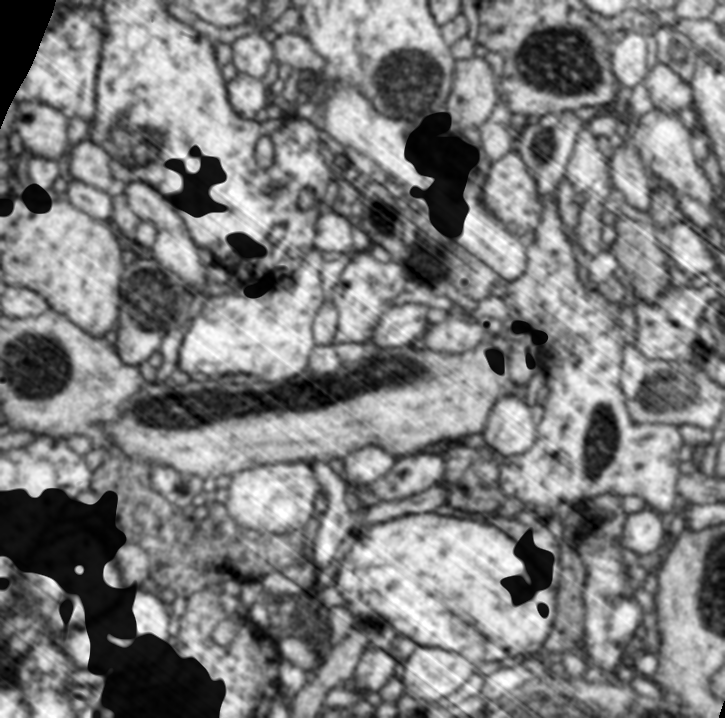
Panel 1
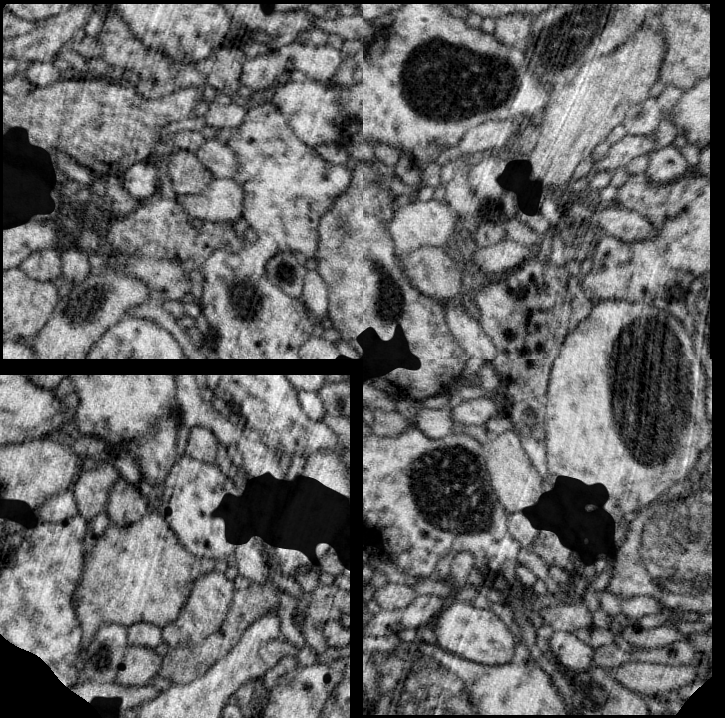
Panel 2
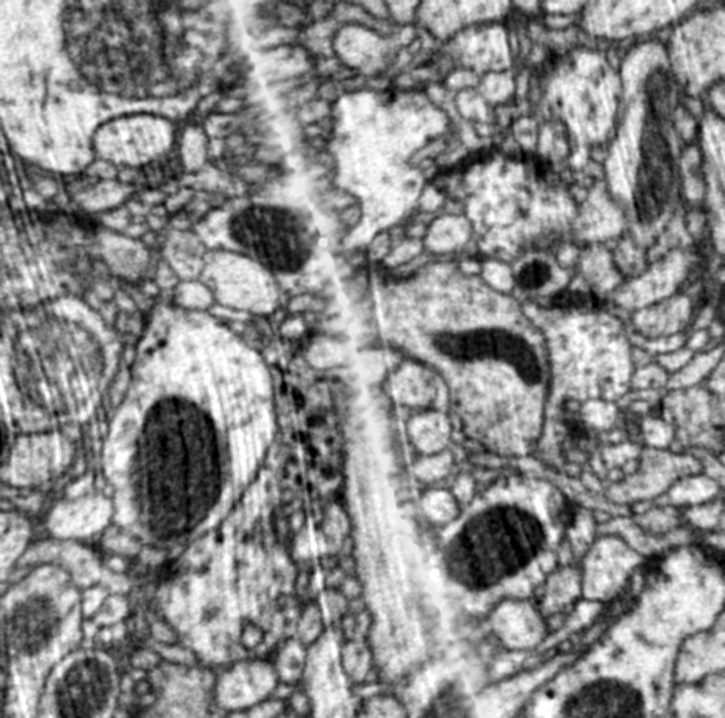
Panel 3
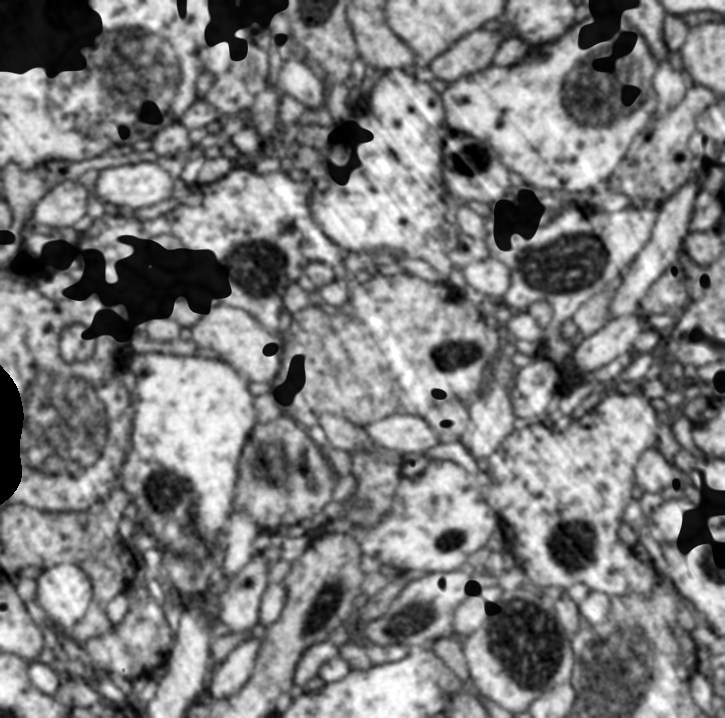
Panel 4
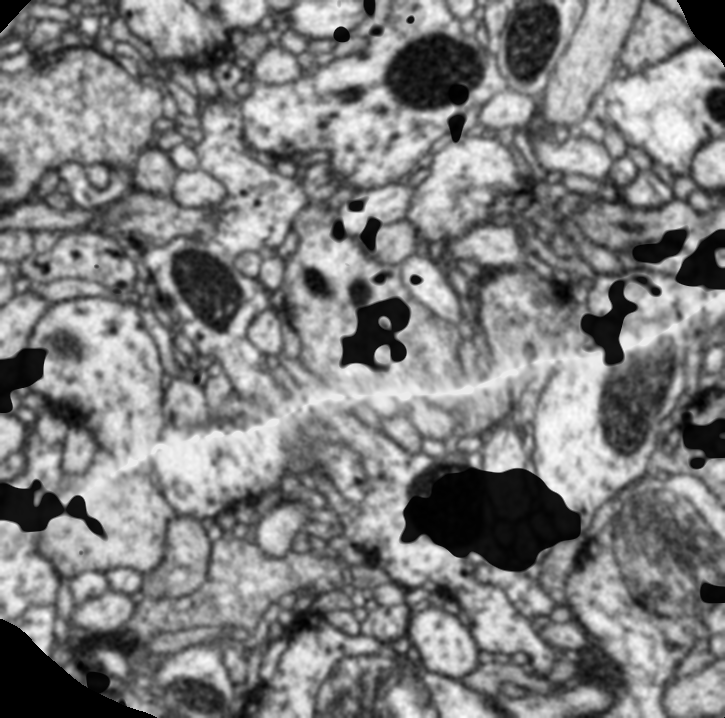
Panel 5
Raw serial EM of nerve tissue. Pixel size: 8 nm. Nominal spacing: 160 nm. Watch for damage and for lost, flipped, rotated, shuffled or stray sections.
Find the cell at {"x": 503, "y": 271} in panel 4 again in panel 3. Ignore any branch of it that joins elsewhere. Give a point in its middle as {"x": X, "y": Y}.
{"x": 450, "y": 233}

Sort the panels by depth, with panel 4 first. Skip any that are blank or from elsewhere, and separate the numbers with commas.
4, 5, 2, 3, 1

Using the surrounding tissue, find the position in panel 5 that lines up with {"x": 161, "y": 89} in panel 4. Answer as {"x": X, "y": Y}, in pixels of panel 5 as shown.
{"x": 357, "y": 686}

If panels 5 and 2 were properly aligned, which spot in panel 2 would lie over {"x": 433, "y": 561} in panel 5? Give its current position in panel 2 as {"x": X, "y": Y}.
{"x": 446, "y": 555}

